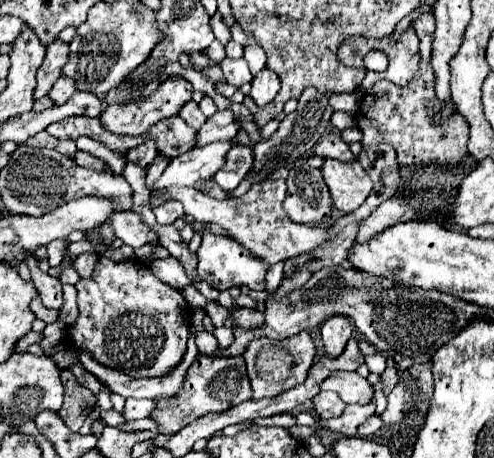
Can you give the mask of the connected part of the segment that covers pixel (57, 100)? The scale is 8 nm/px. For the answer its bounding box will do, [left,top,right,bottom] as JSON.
[49,75,77,105]

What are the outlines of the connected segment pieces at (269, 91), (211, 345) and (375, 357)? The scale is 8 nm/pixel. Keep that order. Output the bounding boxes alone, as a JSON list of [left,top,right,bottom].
[[249,69,279,107],[193,331,217,355],[364,351,386,374]]

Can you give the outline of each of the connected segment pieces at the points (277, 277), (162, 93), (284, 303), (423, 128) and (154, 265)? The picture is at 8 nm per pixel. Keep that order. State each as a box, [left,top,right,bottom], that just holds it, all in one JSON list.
[[265,262,284,292],[101,77,193,135],[215,265,395,357],[355,15,469,165],[149,257,195,287]]

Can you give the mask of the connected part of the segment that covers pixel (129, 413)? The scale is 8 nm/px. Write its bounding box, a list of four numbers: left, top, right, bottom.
[123,399,155,421]

